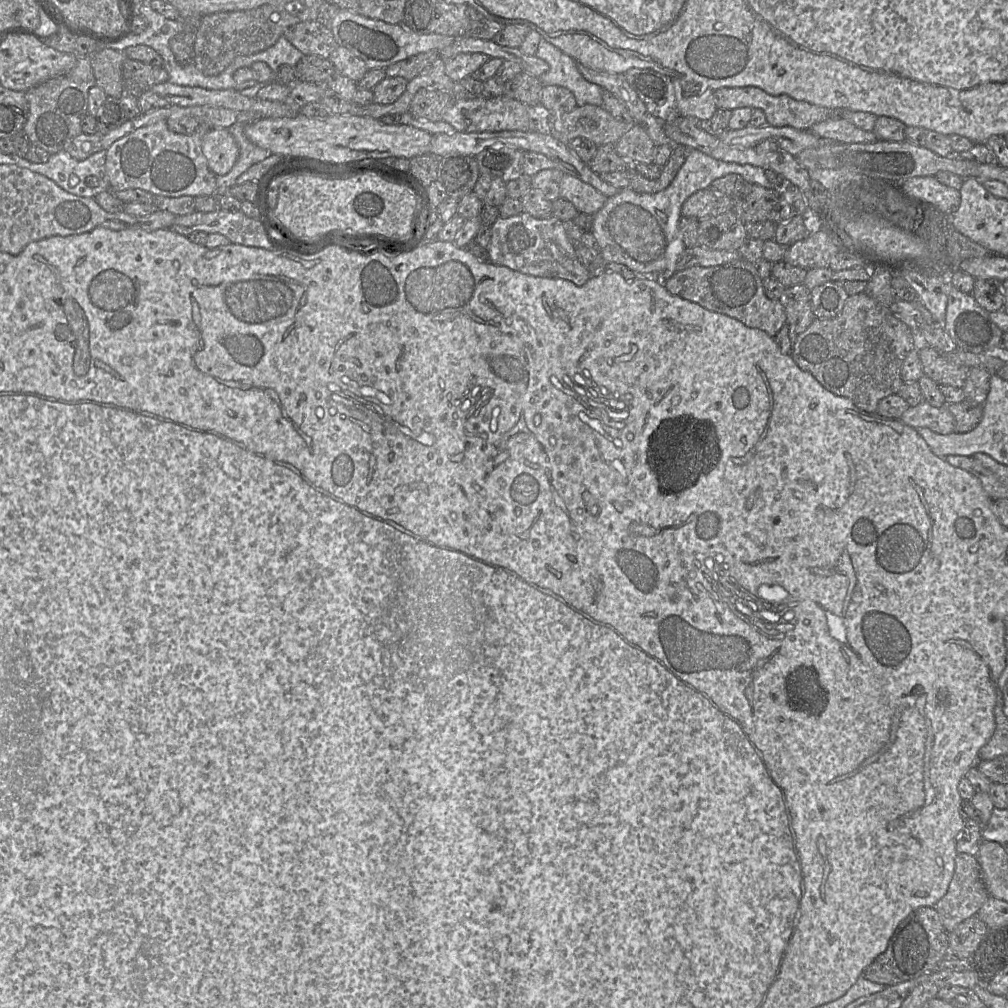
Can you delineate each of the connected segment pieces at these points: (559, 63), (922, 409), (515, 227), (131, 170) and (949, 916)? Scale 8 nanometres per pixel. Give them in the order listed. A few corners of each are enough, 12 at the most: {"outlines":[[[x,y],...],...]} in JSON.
{"outlines":[[[543,37],[536,56],[549,64],[539,77],[574,94],[578,106],[602,106],[603,89],[575,59]],[[926,401],[910,406],[899,419],[938,434],[955,432],[948,408]],[[499,217],[489,261],[583,286],[564,223]],[[143,126],[106,150],[109,189],[210,196],[209,130]],[[957,853],[934,908],[949,933],[989,896],[976,856]]]}

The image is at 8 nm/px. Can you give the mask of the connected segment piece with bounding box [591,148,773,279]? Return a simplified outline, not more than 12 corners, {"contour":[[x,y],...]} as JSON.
{"contour":[[691,148],[666,189],[626,188],[593,215],[606,263],[665,279],[686,249],[683,203],[761,167]]}

